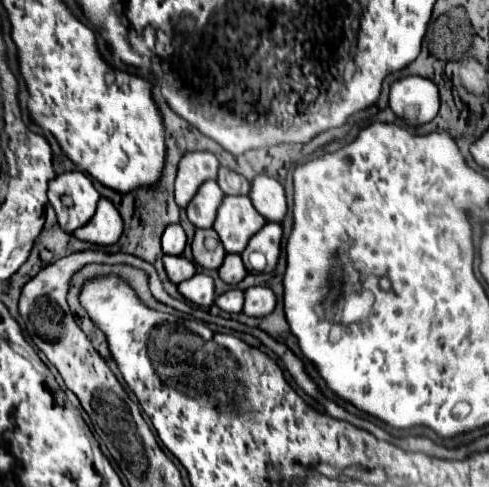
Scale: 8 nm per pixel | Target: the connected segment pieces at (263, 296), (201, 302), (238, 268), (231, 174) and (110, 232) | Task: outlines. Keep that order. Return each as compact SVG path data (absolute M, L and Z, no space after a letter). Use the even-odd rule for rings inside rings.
M254 286L254 288L248 288L244 292L244 308L242 308L242 312L246 316L264 318L274 310L274 306L276 306L276 296L266 286Z
M194 274L178 284L178 292L192 304L208 308L214 302L214 280L208 274Z
M228 254L222 262L222 266L218 268L218 276L226 282L226 284L238 284L244 276L246 276L246 268L242 264L240 254Z
M220 166L216 182L224 194L232 194L232 196L244 196L250 190L250 182L244 176L240 176L238 172L224 168L224 166Z
M102 198L98 202L98 208L96 208L96 214L92 216L92 220L74 232L74 236L78 240L84 240L84 242L90 242L96 246L116 244L120 234L122 234L120 212L106 198Z

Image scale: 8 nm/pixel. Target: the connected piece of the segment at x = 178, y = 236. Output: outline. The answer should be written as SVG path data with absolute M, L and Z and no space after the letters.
M170 224L162 234L162 250L164 254L180 256L186 246L186 234L180 224Z

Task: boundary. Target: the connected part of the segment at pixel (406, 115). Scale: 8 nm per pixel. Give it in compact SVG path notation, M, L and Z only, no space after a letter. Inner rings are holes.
M422 76L400 78L390 86L390 108L408 124L426 124L440 108L438 86Z

